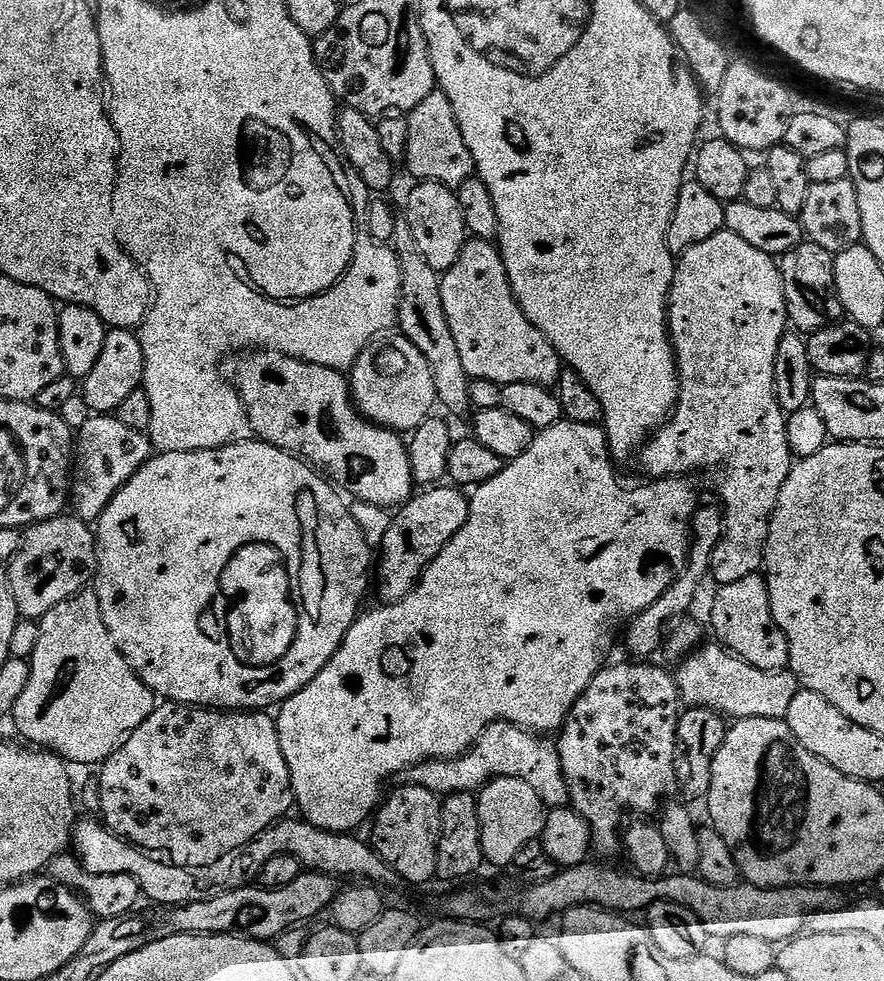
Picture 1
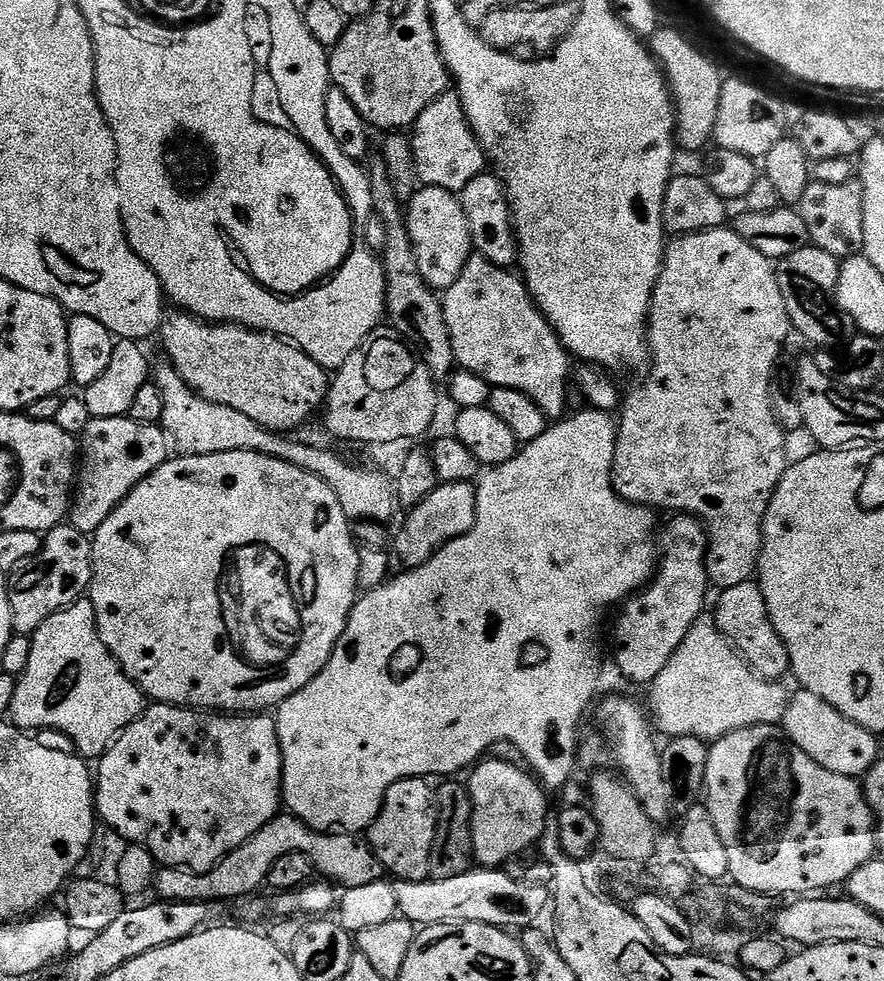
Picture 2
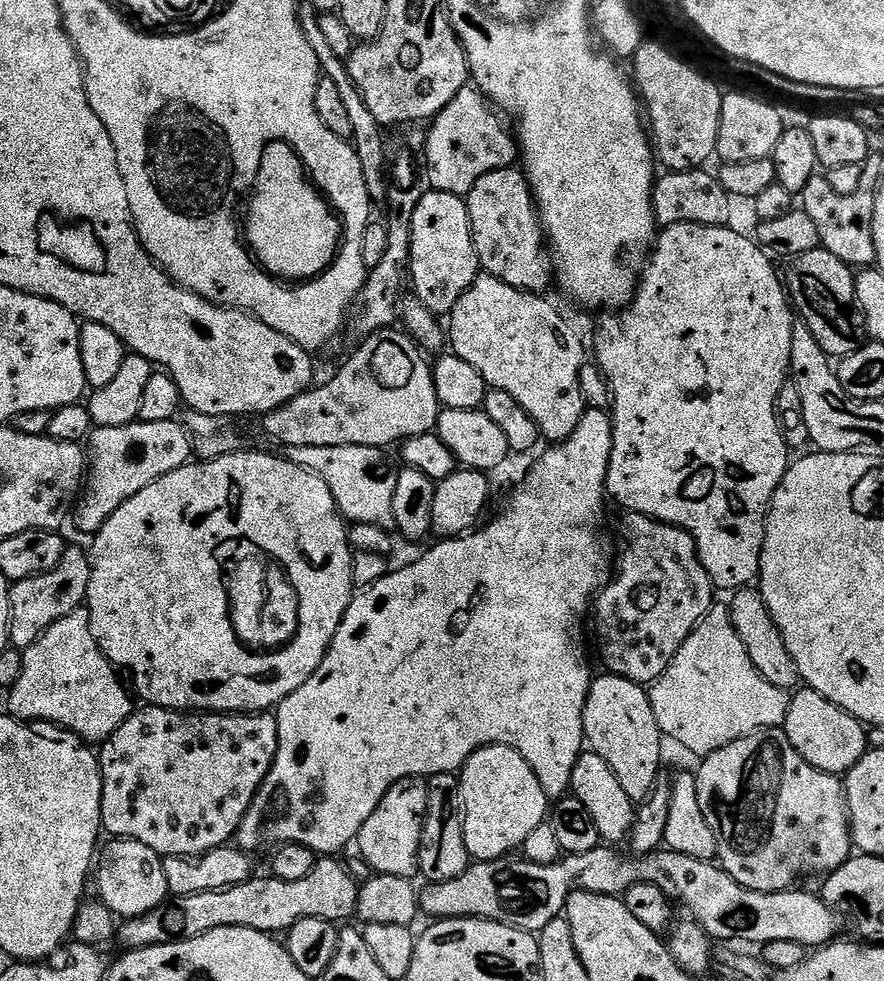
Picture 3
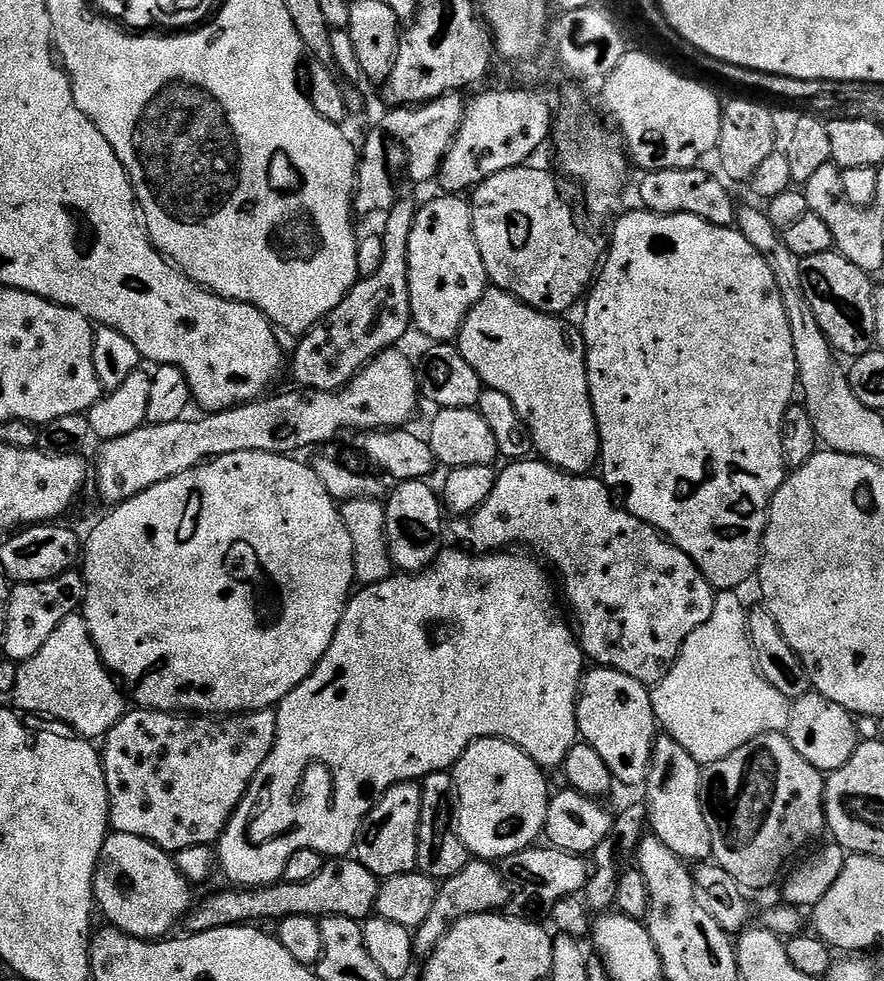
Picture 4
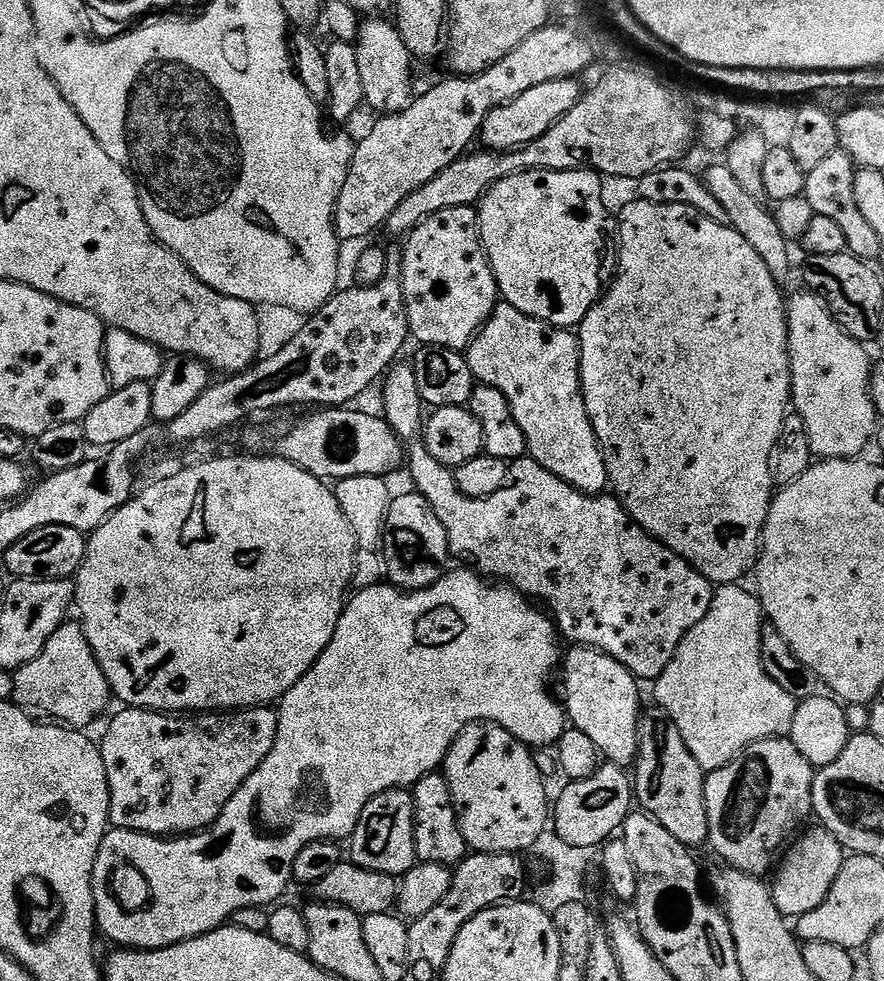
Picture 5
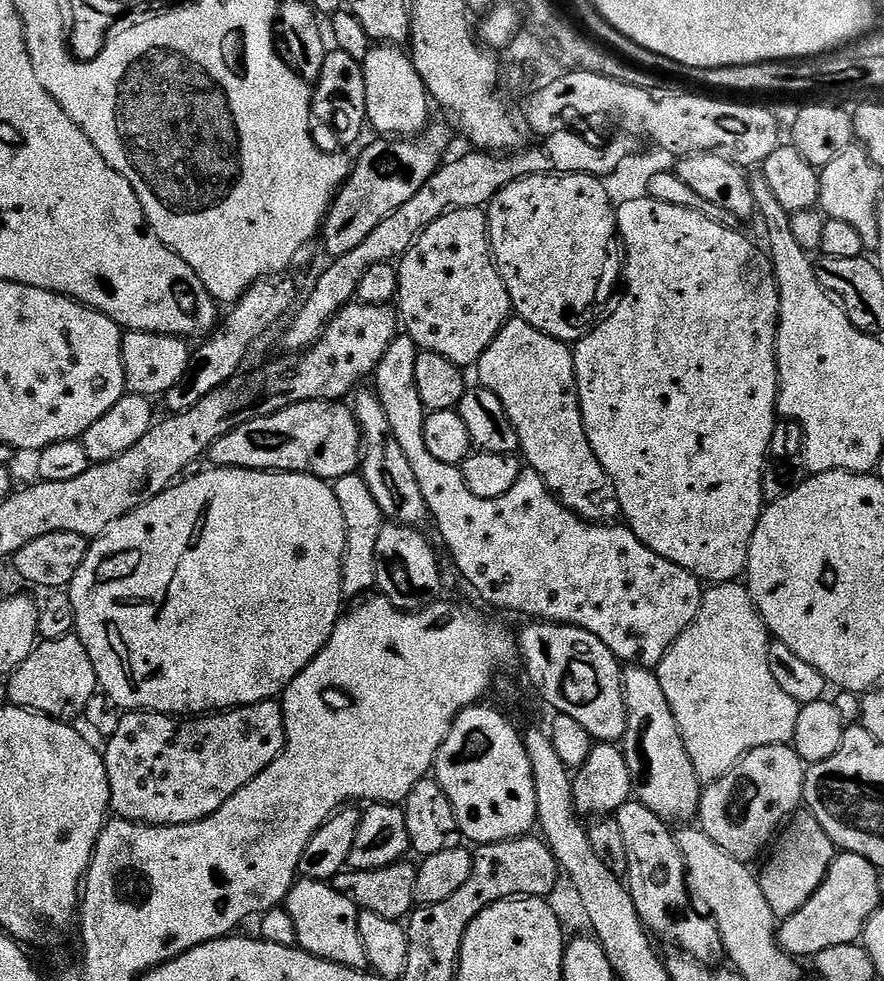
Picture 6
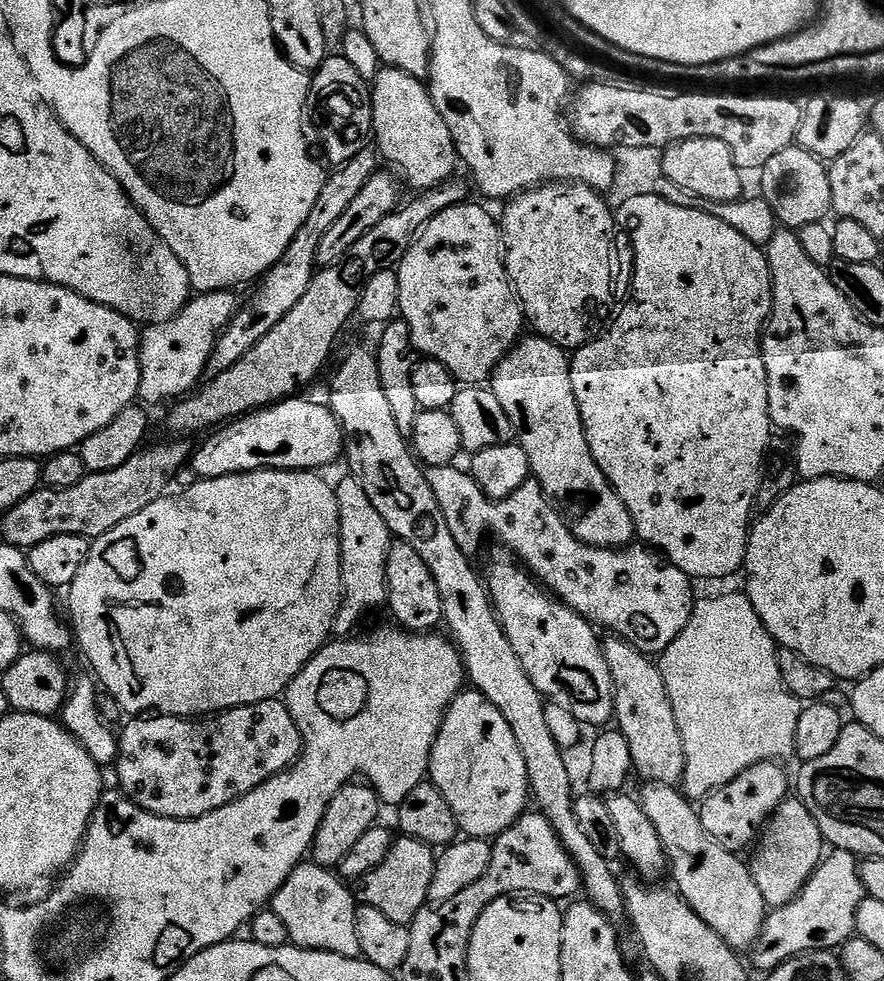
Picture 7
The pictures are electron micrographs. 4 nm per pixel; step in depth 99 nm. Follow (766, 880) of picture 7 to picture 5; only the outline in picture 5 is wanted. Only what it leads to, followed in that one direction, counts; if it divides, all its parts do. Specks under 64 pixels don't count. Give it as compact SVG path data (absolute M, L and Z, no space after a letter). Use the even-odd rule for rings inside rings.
M816 826L813 832L806 833L790 848L783 853L784 861L781 862L780 869L779 864L775 869L776 877L770 880L770 887L778 911L786 918L799 918L810 914L810 910L818 910L818 906L826 902L826 894L830 894L838 878L838 870L842 870L844 865L846 849L840 845L838 838L834 838L834 834L822 826Z

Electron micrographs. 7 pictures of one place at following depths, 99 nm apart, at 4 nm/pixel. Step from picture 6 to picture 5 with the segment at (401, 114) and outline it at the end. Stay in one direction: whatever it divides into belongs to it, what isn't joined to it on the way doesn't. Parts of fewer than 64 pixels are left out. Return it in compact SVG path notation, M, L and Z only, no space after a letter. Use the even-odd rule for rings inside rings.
M368 18L360 25L360 33L355 42L355 50L358 54L358 70L362 77L362 94L364 103L370 109L380 112L376 114L391 114L393 112L405 112L414 99L412 92L412 63L414 57L408 51L406 42L402 42L402 34L397 30L395 23L391 19Z

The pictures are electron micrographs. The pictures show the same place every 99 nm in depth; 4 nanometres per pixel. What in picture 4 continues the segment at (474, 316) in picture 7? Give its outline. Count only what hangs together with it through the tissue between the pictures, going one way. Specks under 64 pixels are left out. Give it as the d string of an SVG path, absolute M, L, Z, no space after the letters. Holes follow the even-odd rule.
M440 194L429 204L421 203L416 210L414 230L410 230L410 306L415 331L429 336L432 342L452 342L460 335L460 328L466 322L470 310L484 297L490 287L482 254L478 254L478 242L472 229L472 205L463 195Z

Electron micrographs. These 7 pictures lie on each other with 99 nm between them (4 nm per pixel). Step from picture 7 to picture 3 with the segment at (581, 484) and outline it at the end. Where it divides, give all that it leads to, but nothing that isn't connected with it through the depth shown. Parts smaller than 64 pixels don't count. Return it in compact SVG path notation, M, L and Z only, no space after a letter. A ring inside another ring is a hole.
M487 274L476 277L466 294L452 308L450 319L450 348L462 362L470 362L478 374L488 383L489 388L506 390L518 401L518 406L534 418L540 427L540 435L545 441L568 440L578 422L582 422L586 411L584 392L580 389L580 371L584 368L584 344L580 336L568 325L568 320L543 295L523 292L514 286L506 286L498 278Z

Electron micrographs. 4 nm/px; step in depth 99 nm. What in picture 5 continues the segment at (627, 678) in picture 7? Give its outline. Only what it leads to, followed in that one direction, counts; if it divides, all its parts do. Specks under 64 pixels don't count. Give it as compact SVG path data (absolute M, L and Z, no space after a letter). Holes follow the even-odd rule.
M652 706L649 712L647 709L638 722L638 750L634 761L635 768L634 796L639 807L658 822L662 822L662 826L666 826L666 830L670 830L670 834L674 834L674 838L678 838L678 842L682 842L688 848L696 850L699 849L699 844L707 845L708 815L704 797L706 773L698 766L698 762L694 762L694 754L686 750L686 742L682 742L682 734L678 734L678 726L674 726L667 712L659 706Z

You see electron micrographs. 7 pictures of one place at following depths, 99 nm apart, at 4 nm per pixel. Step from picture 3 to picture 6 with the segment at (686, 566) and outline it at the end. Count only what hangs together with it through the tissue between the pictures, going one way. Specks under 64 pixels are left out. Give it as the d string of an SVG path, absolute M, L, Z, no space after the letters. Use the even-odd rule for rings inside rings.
M396 335L374 373L374 391L382 402L382 410L386 410L393 438L398 446L402 446L402 454L406 454L406 462L410 462L414 478L418 478L431 523L436 523L465 582L492 608L525 612L528 618L581 628L594 634L594 638L601 640L625 665L659 669L670 646L692 625L698 614L705 594L702 581L682 570L682 566L647 548L632 533L631 527L612 528L616 526L611 523L594 524L583 520L552 495L543 478L532 468L525 467L518 482L514 482L502 498L483 500L478 498L478 494L470 494L459 467L438 462L438 458L426 450L428 412L418 394L418 382L414 382L414 366L420 353L421 349L408 335Z

